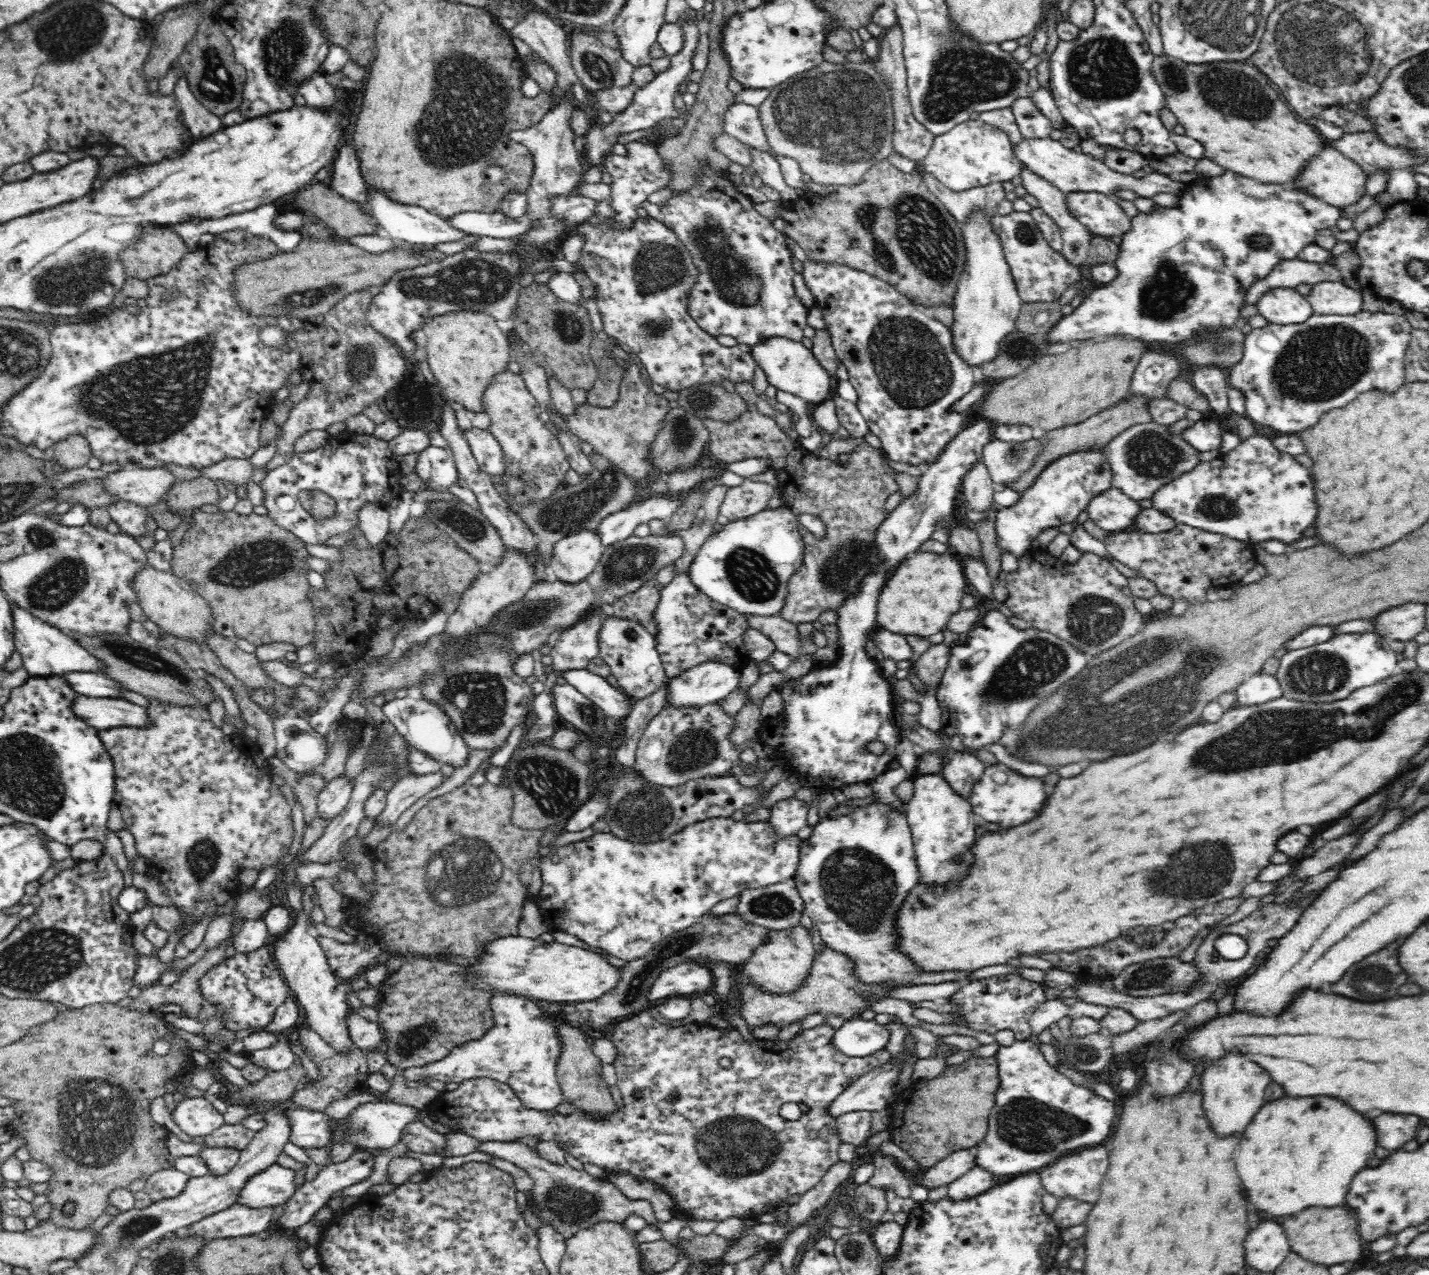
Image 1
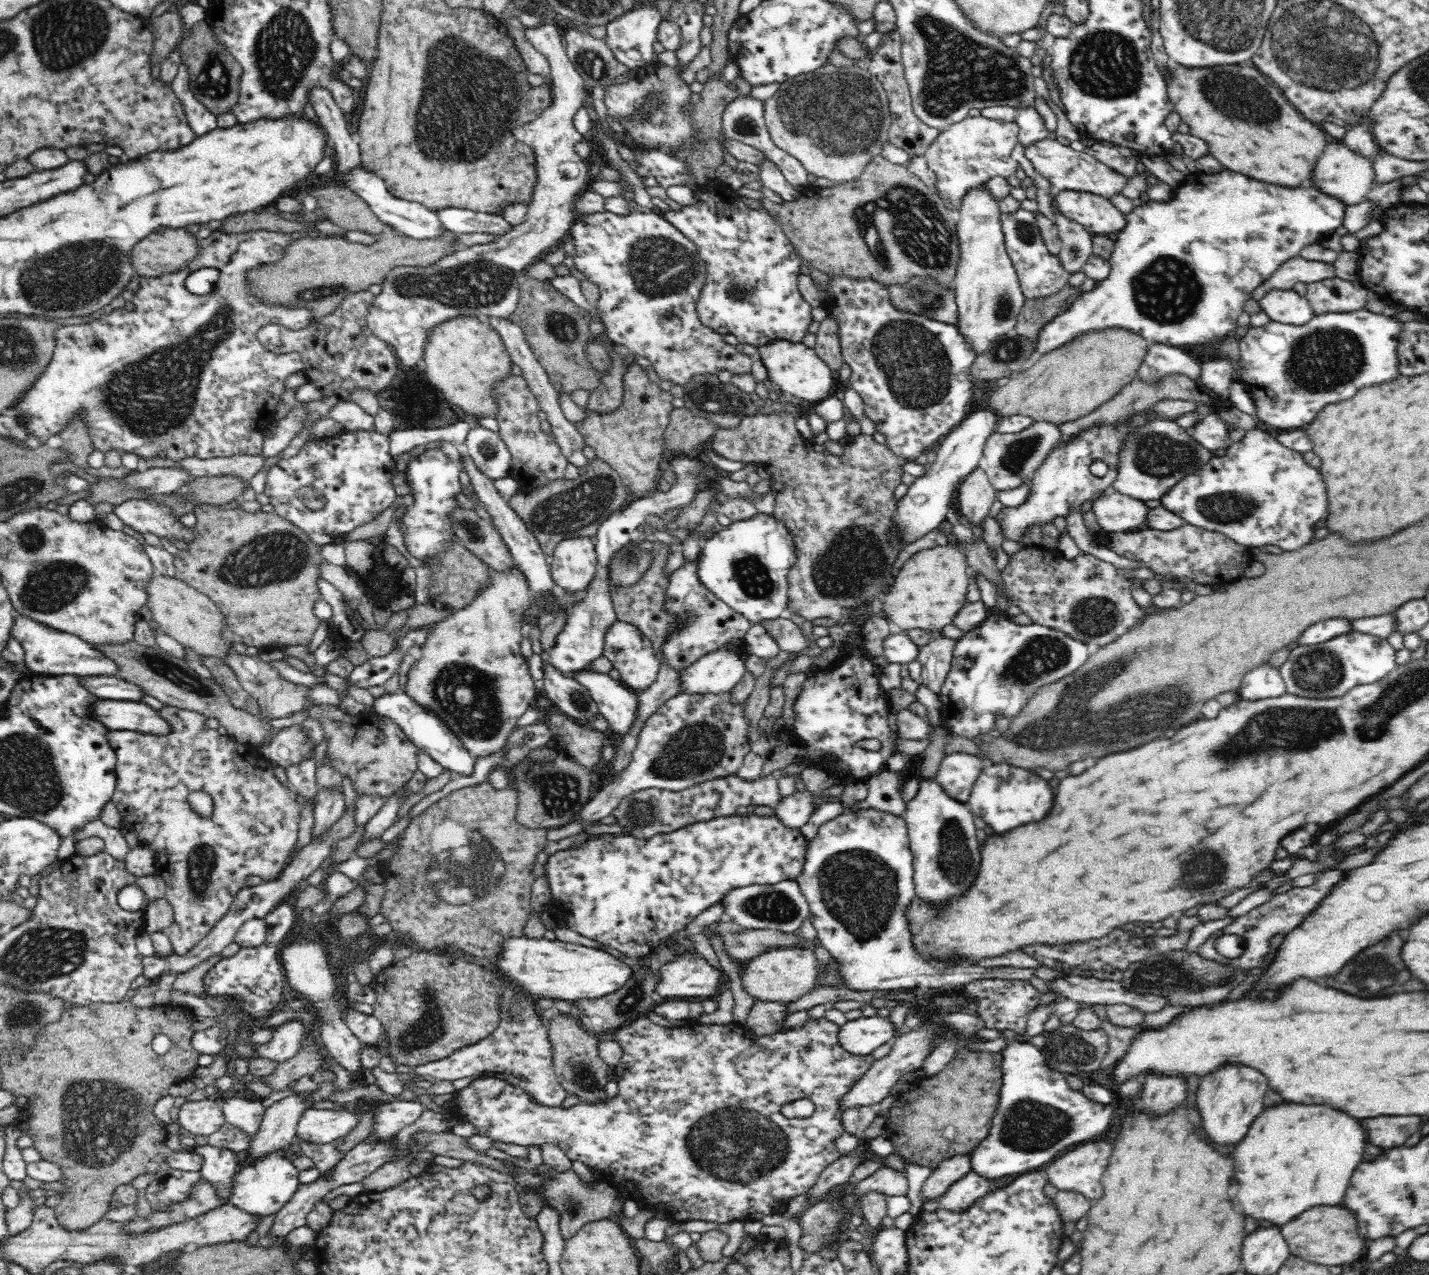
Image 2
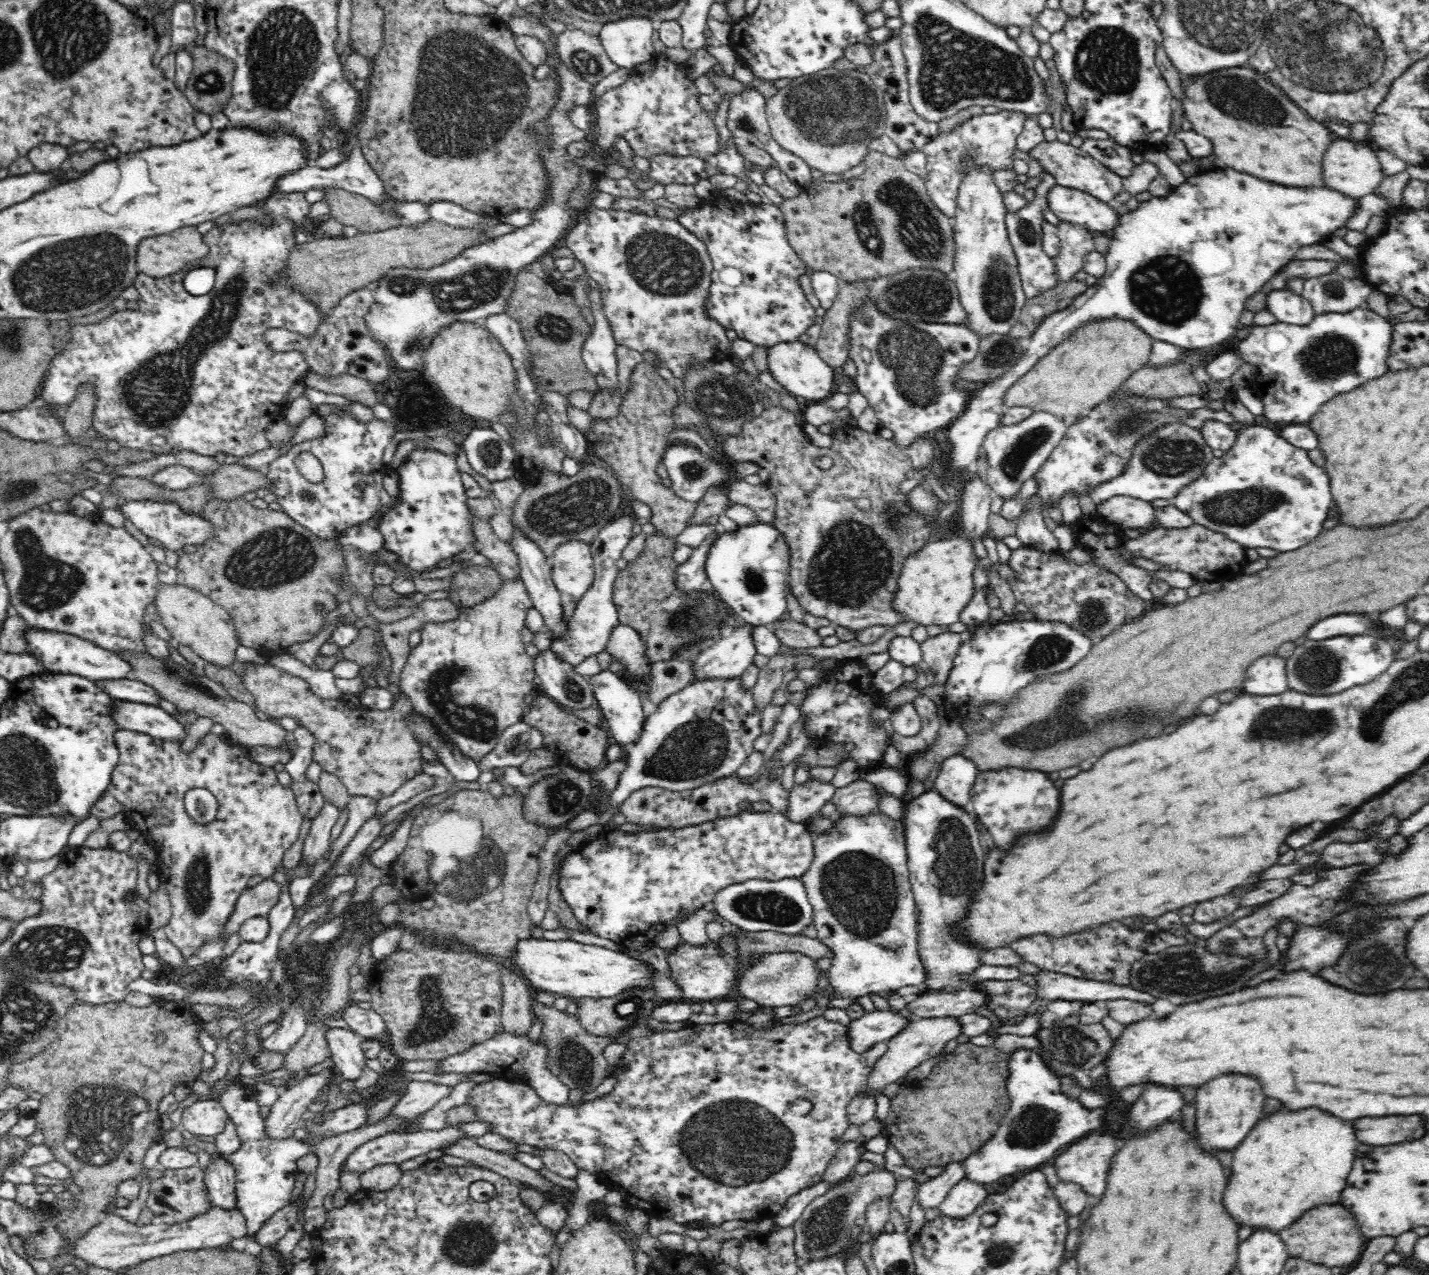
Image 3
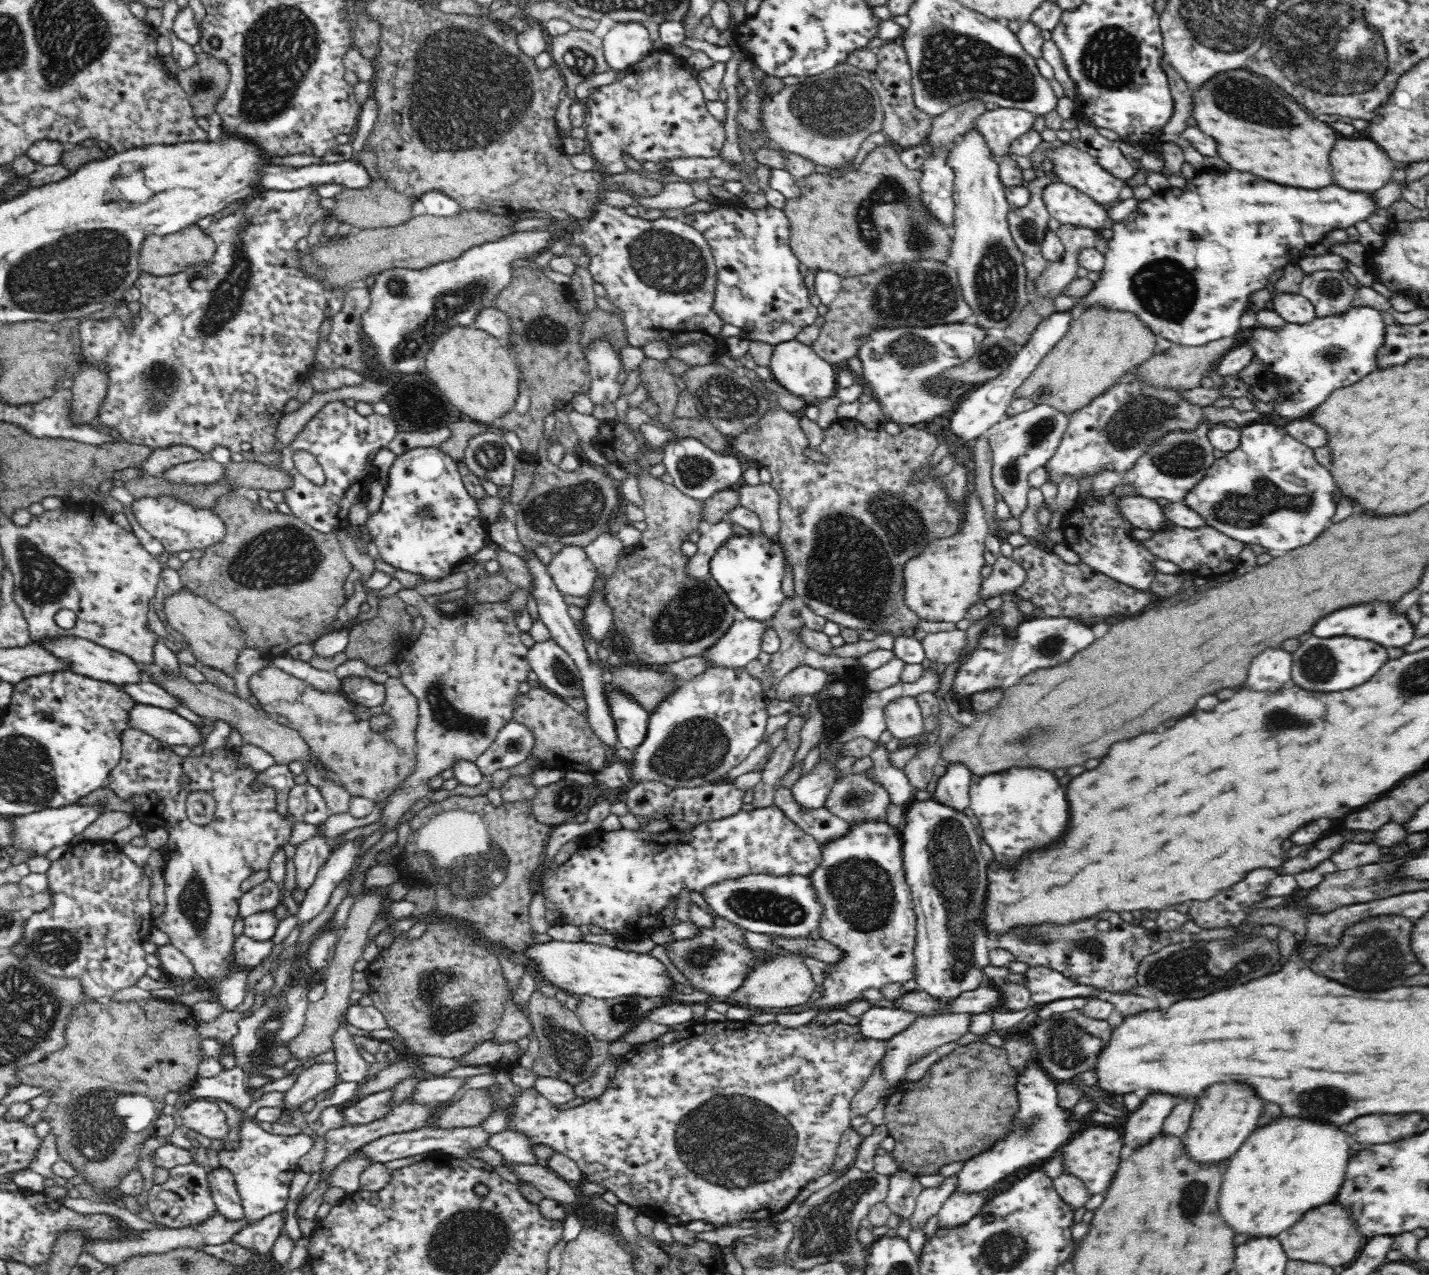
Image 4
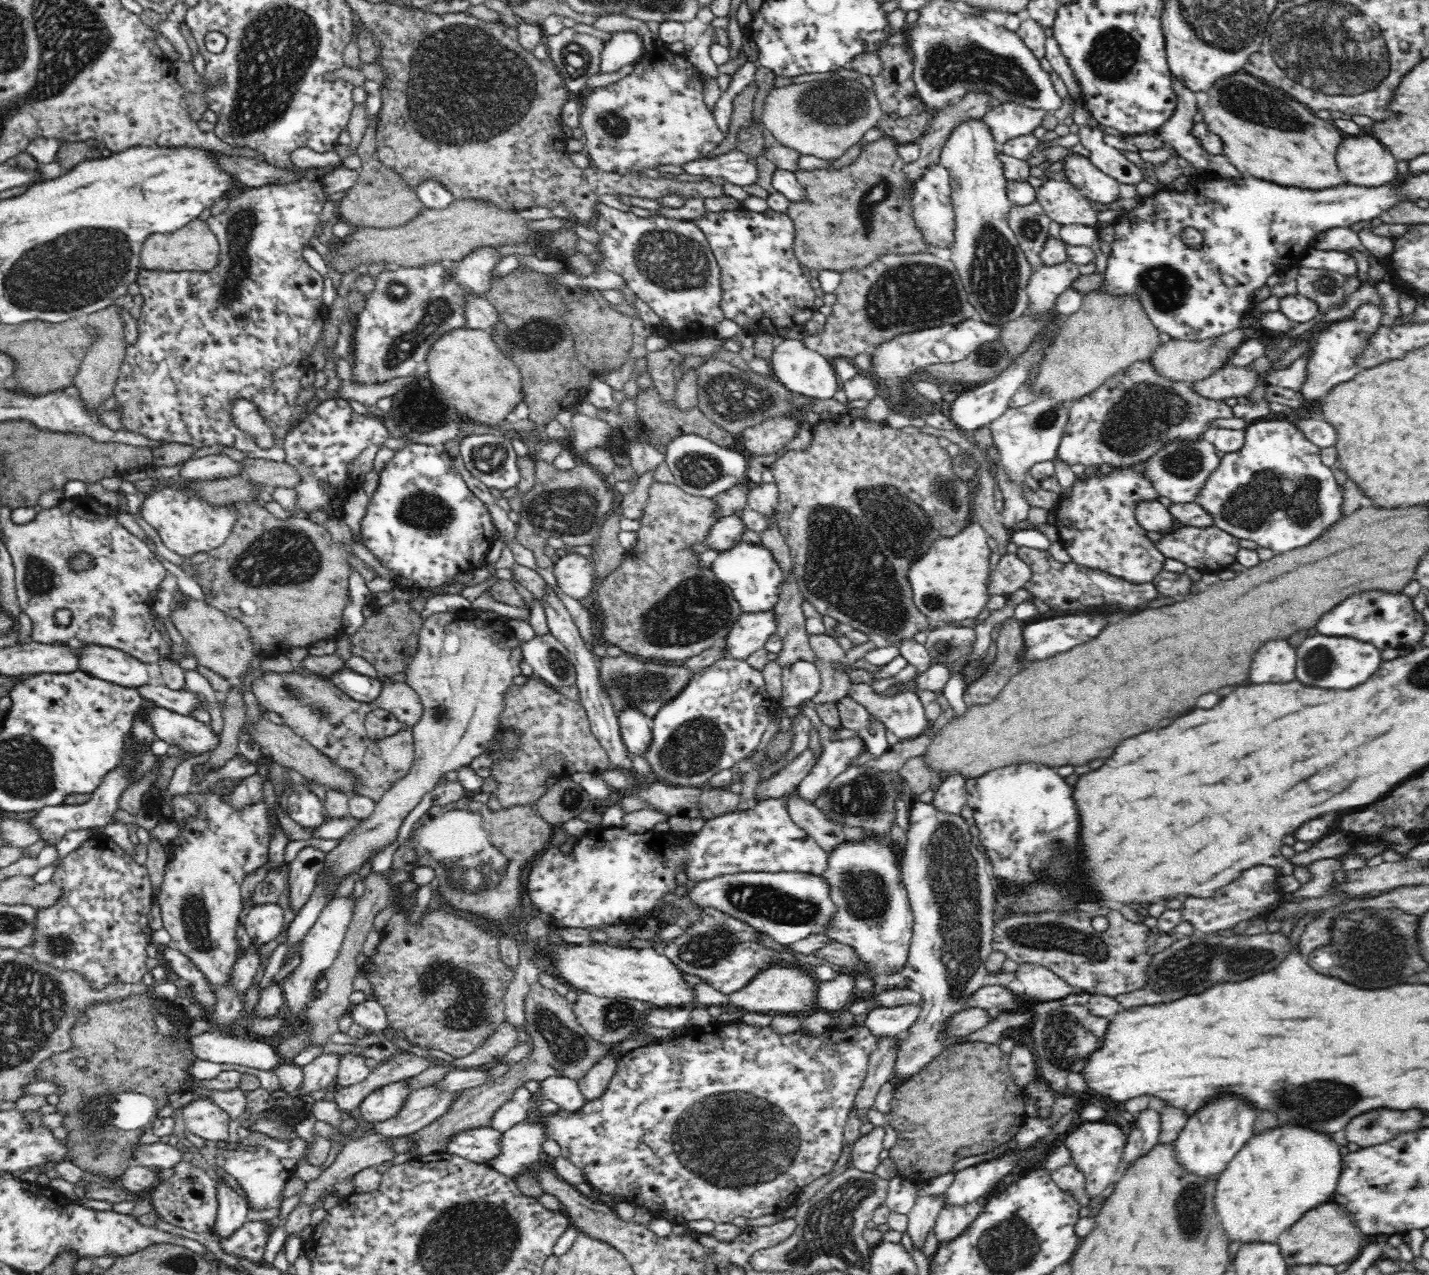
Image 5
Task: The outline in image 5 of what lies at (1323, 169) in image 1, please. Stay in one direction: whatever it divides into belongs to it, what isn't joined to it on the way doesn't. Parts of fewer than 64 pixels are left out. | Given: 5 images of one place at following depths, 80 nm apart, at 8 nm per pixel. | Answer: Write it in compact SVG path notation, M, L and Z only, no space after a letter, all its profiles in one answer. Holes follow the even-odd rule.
M1373 135L1345 136L1340 146L1340 170L1344 170L1348 184L1356 186L1384 186L1398 176L1396 157Z

